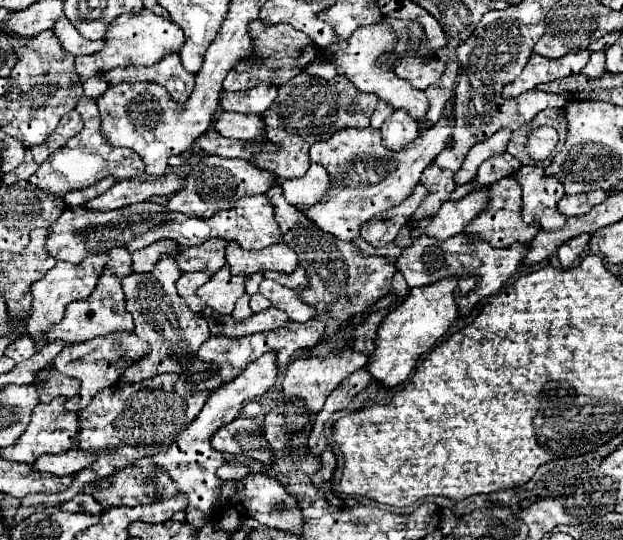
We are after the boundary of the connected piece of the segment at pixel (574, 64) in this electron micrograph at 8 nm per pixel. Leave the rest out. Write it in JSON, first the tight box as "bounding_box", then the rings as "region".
{"bounding_box":[505,51,589,97],"region":[[[579,51],[579,53],[568,53],[557,59],[541,57],[541,55],[531,55],[527,61],[527,67],[523,73],[505,87],[507,97],[515,97],[523,91],[529,91],[537,87],[539,83],[545,81],[555,81],[568,76],[577,75],[583,71],[583,67],[589,61],[589,51]]]}

